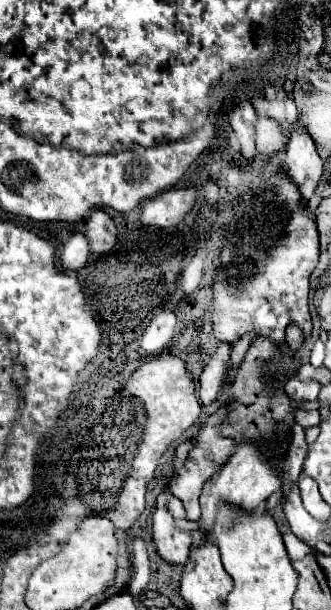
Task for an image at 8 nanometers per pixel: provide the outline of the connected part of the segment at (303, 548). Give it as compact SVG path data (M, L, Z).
M292 532L284 534L284 544L286 544L286 550L290 554L290 560L296 560L296 558L304 558L308 556L312 550L308 544L304 544L300 538L296 538Z

